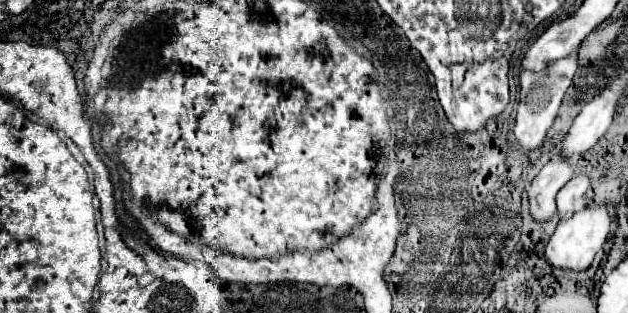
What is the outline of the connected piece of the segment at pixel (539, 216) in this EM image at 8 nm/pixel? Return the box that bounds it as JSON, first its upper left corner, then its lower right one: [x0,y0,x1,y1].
[528,155,572,223]

